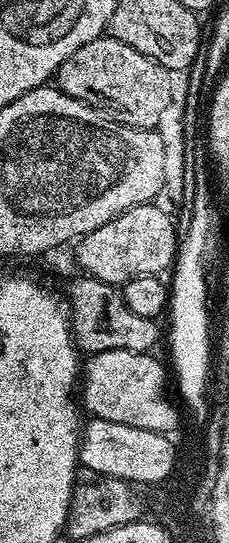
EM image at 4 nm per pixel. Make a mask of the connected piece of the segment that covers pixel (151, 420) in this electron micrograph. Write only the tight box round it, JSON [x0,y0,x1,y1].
[81,350,179,435]

